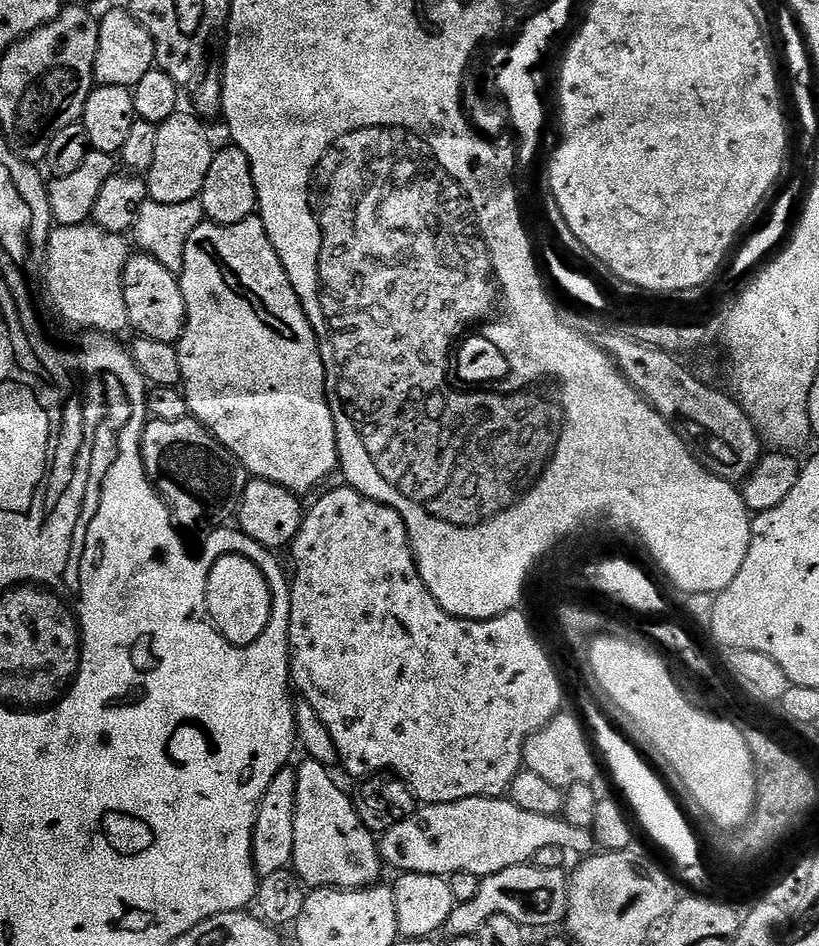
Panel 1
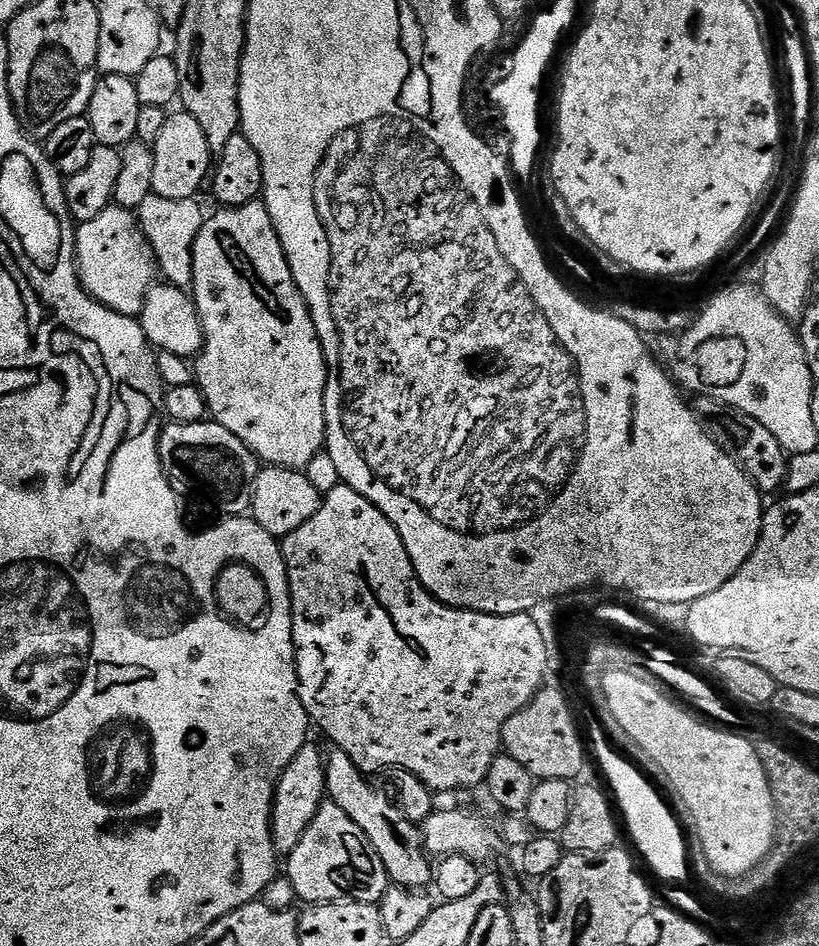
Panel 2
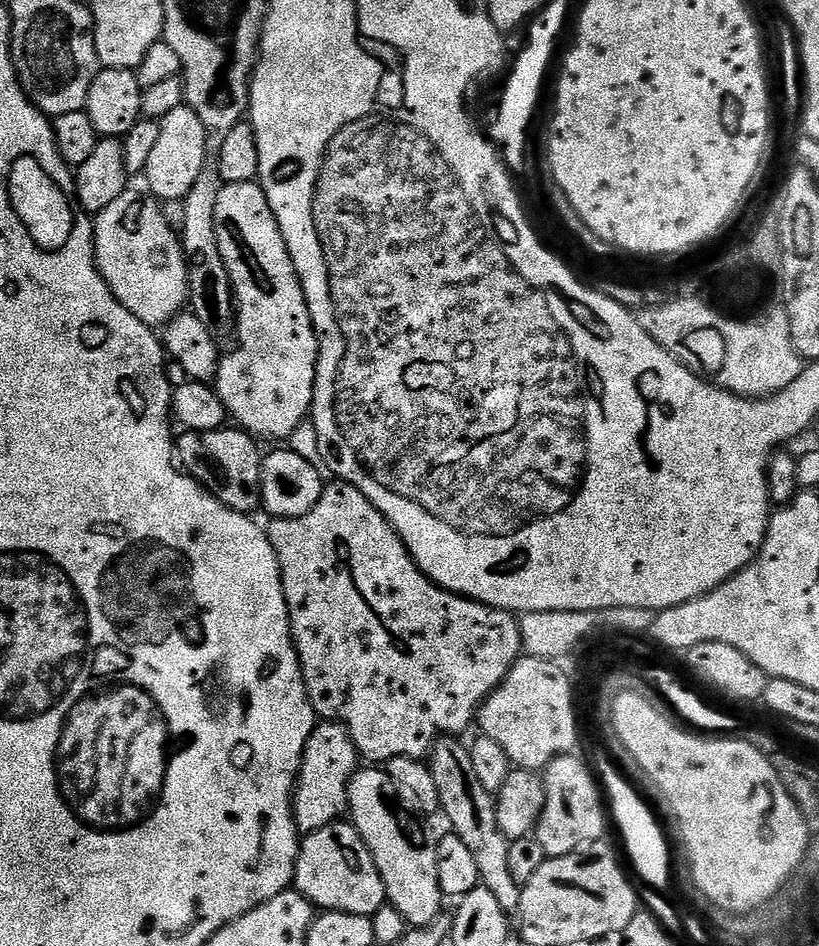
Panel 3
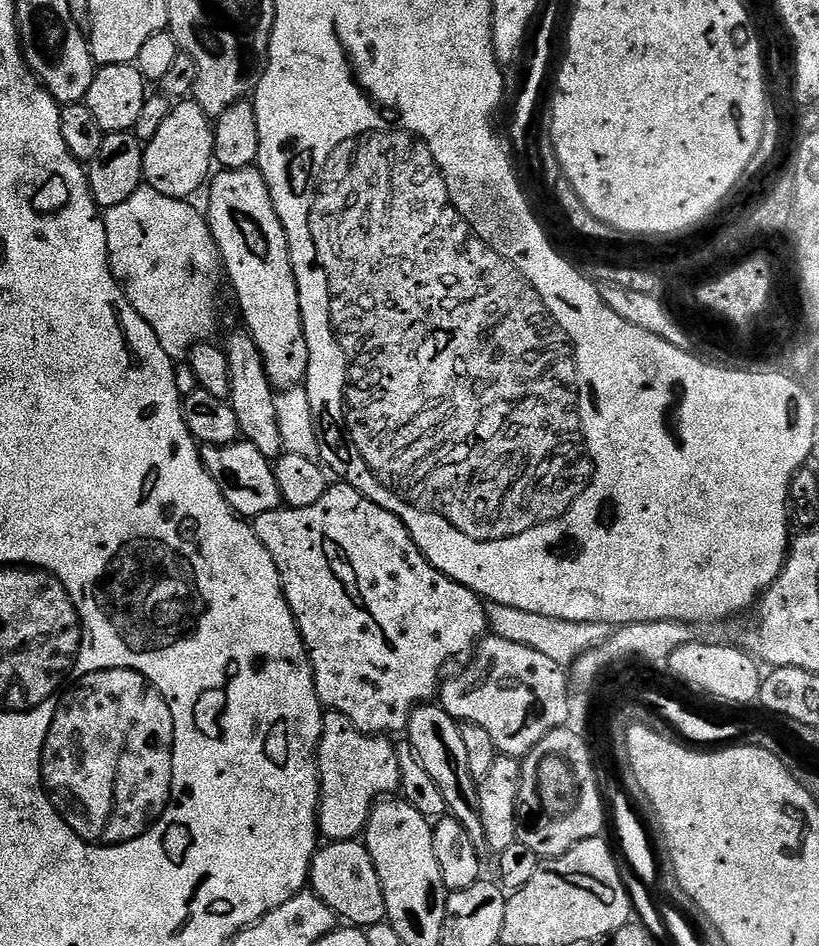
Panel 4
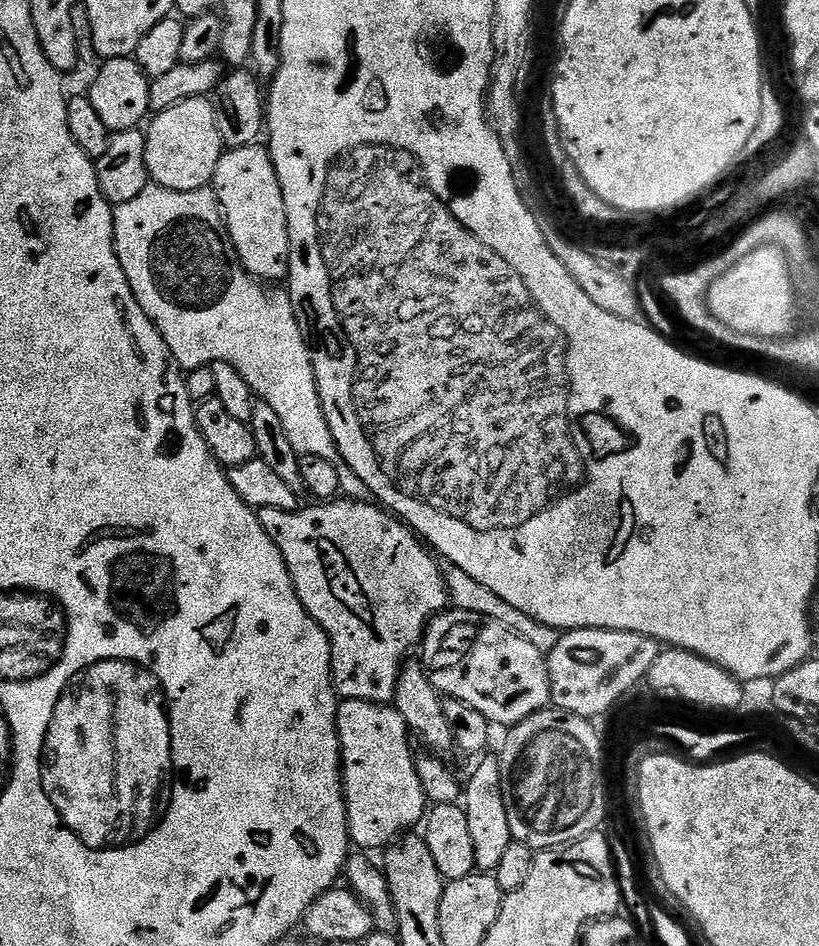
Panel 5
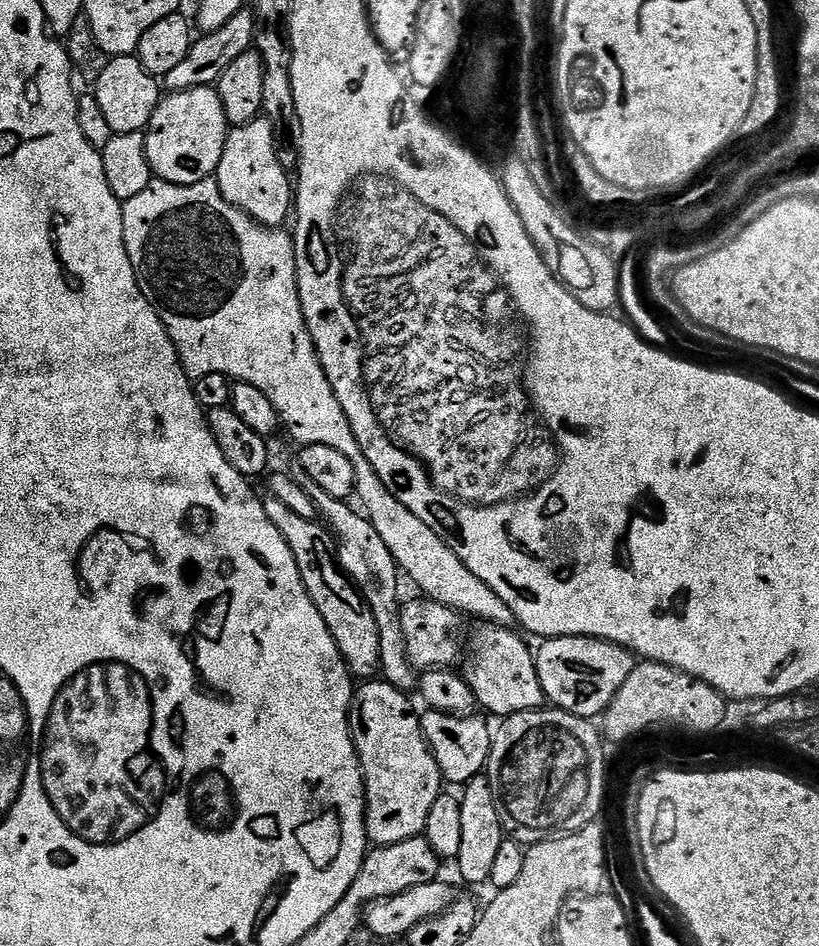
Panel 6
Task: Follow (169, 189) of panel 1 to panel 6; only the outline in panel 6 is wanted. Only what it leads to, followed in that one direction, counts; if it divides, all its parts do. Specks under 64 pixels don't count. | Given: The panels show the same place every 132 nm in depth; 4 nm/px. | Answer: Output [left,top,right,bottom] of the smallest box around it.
[144,87,229,186]

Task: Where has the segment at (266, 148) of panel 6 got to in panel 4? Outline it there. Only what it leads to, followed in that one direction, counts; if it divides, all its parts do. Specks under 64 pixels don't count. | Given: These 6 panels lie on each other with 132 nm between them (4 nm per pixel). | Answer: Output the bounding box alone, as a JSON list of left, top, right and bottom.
[206,166,308,390]

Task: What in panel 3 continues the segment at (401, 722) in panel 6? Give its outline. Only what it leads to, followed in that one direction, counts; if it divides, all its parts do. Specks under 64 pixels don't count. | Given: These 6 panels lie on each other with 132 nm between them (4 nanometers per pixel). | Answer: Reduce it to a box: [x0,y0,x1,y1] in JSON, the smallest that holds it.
[292,720,358,834]

